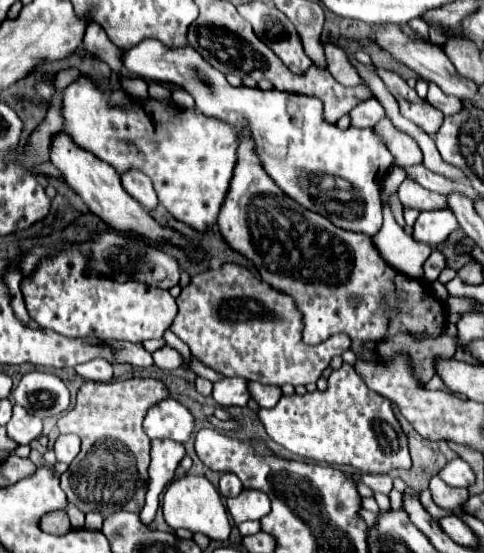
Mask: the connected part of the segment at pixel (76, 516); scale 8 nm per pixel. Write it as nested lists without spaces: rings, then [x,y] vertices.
[[[69,504],[69,506],[67,506],[67,514],[69,514],[69,518],[71,518],[71,526],[73,526],[73,528],[83,528],[83,524],[85,524],[85,512],[81,512],[81,510],[77,510],[73,504]]]

